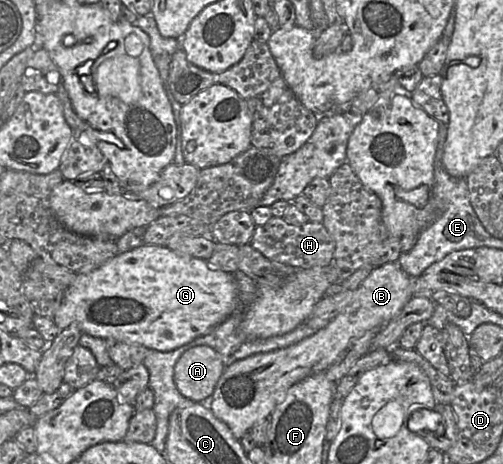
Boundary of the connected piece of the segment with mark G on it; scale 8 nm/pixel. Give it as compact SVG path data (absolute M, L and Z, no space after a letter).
M143 244L117 254L90 273L78 274L66 290L53 321L60 331L77 323L83 334L169 352L209 333L240 309L238 286L233 273L213 269L206 260L180 254L167 246Z

